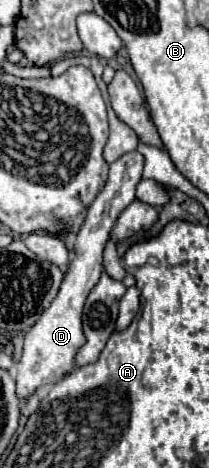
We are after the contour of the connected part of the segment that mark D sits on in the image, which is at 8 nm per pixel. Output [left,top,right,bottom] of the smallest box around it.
[17,151,143,397]

